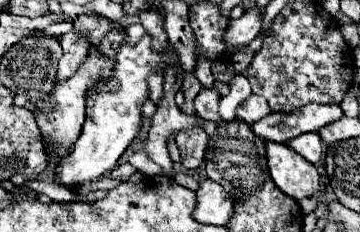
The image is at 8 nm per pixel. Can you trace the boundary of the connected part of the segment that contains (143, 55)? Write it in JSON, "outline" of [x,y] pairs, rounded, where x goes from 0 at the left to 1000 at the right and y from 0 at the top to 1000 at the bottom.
{"outline":[[[344,147],[344,172],[339,172],[333,207],[322,216],[311,328],[278,345],[256,388],[244,388],[239,526],[228,552],[222,603],[211,603],[211,621],[200,629],[200,655],[156,716],[161,793],[206,810],[233,784],[283,767],[294,741],[306,741],[322,716],[322,698],[344,664],[344,647],[389,578],[394,457],[417,405],[417,379],[406,353],[411,328],[422,328],[433,310],[456,310],[472,284],[500,284],[500,241],[472,181],[461,190],[461,216],[433,224],[433,216],[422,216],[417,147],[400,147],[383,172],[383,190],[361,190],[356,147]]]}

